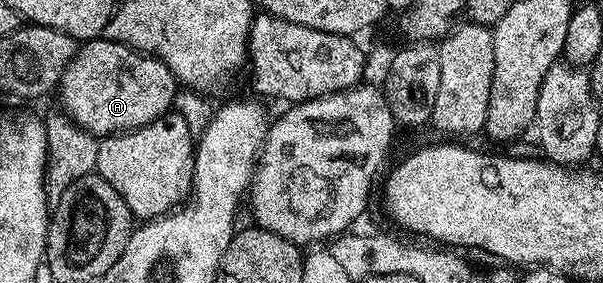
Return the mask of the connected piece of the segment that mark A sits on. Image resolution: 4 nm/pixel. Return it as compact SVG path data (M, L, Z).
M87 41L79 48L72 63L68 63L58 83L56 97L62 100L61 108L66 116L72 118L81 129L87 129L101 139L111 137L114 133L131 133L171 112L174 96L179 89L179 82L174 80L170 68L157 57L139 53L115 41Z

